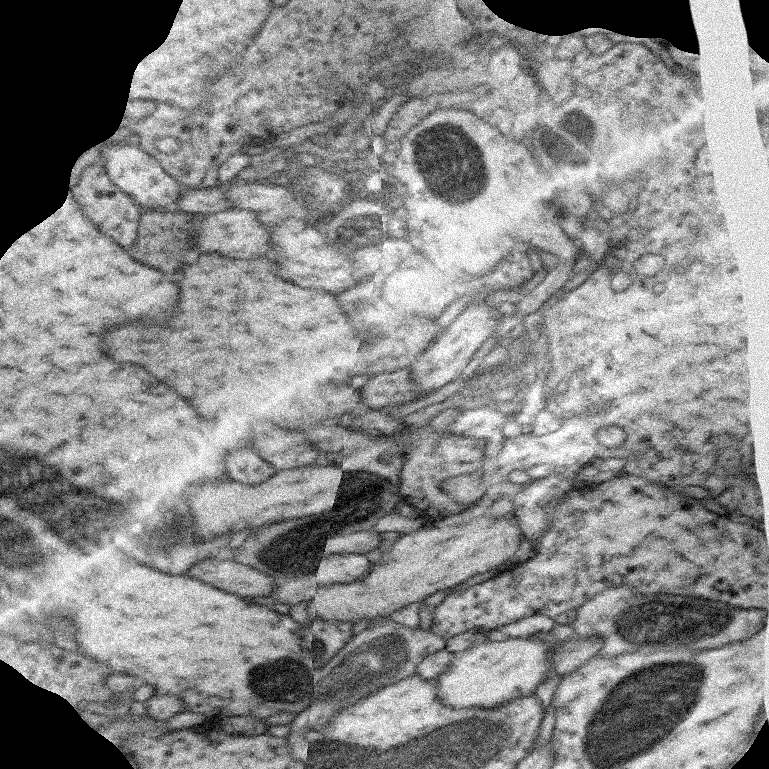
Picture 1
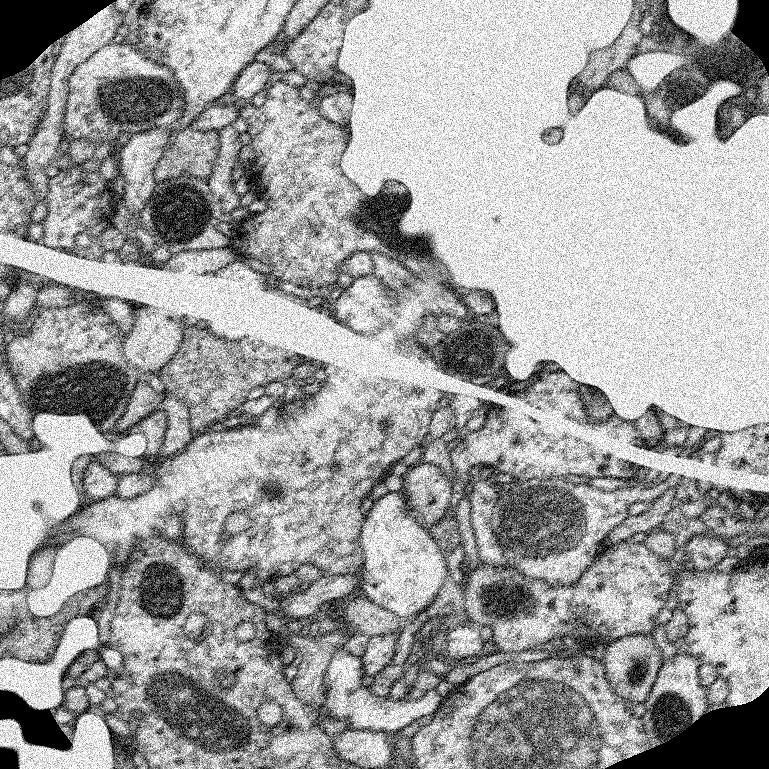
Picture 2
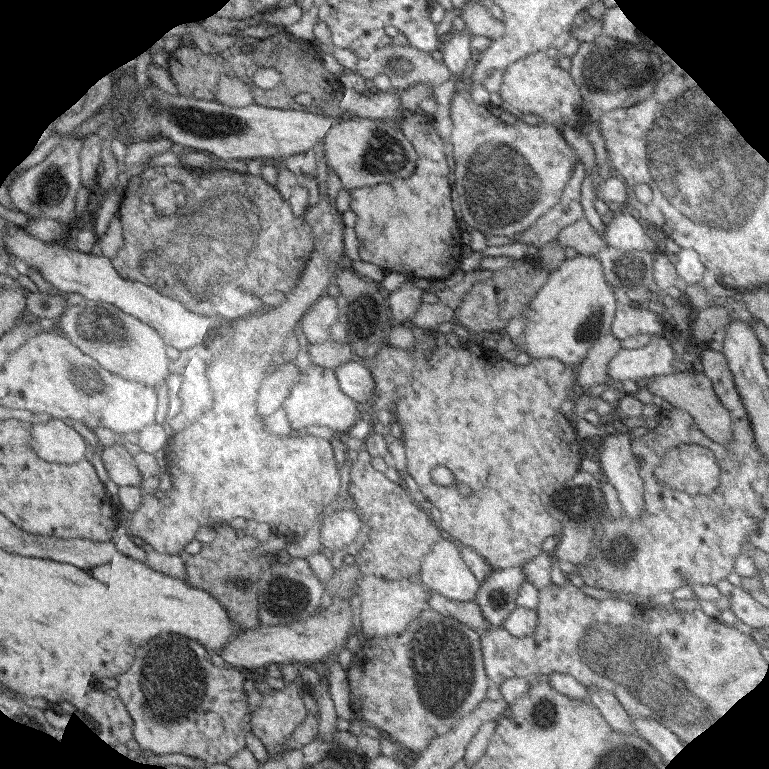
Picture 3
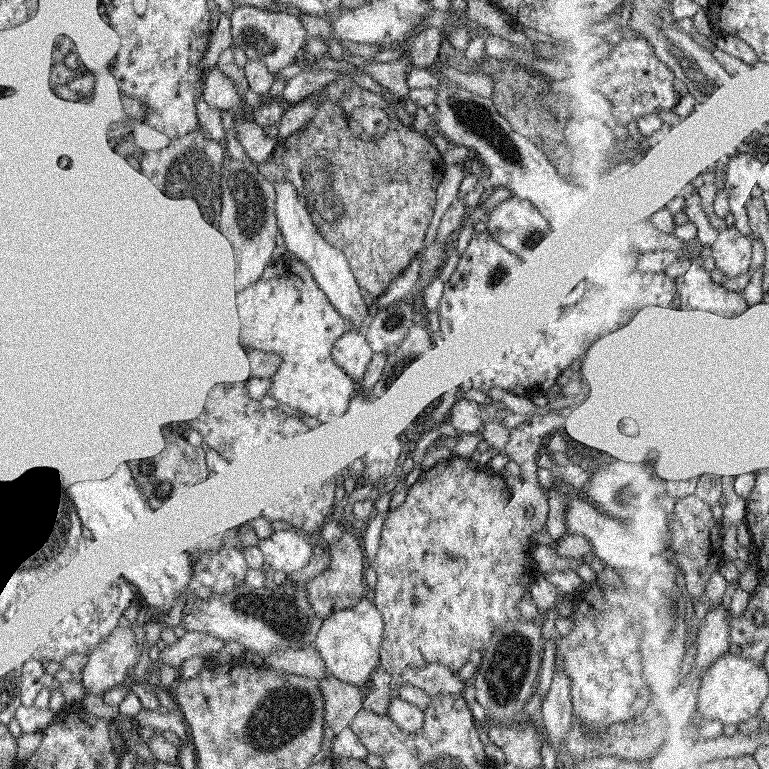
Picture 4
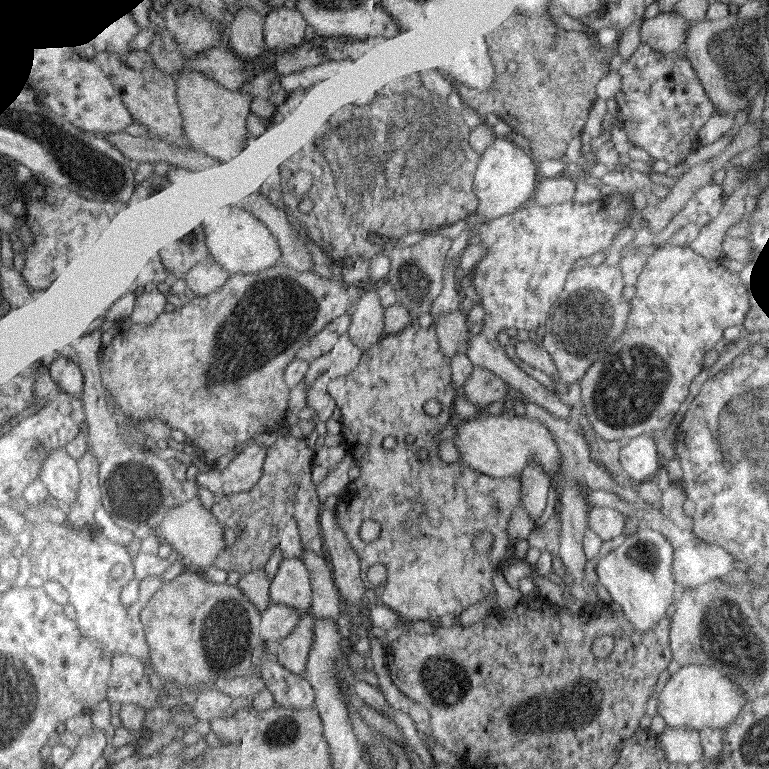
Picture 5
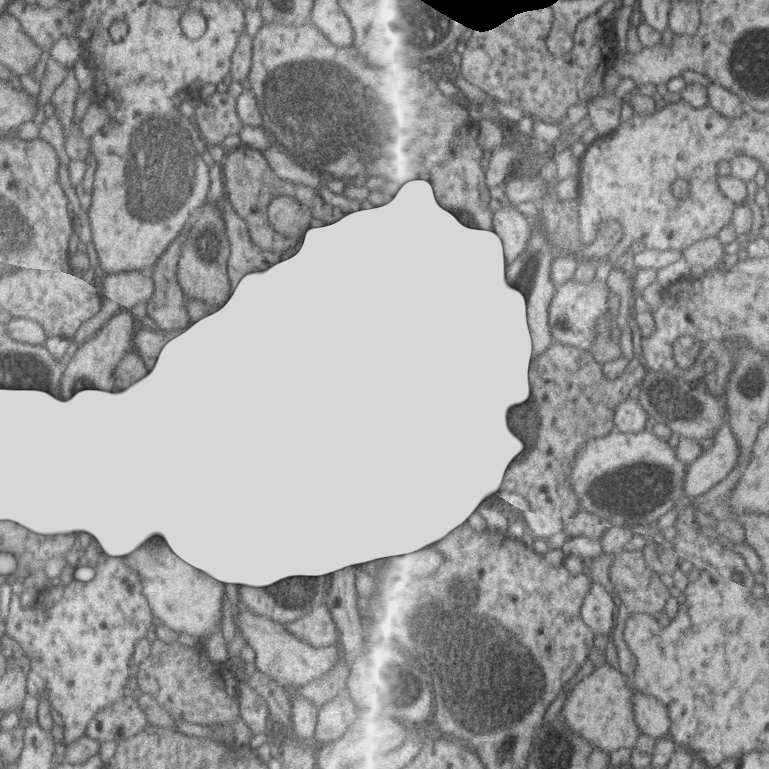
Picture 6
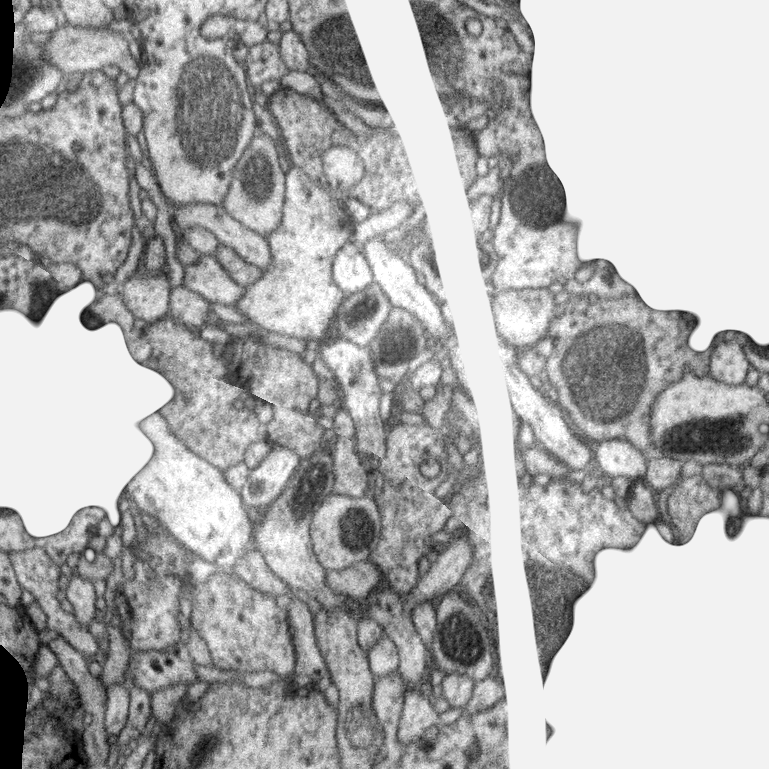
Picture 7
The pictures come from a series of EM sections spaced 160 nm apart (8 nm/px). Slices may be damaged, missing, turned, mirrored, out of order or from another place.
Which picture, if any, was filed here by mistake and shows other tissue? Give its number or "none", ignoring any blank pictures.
1

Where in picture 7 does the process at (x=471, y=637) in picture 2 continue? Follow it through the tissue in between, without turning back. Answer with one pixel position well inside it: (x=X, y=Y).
(x=729, y=365)

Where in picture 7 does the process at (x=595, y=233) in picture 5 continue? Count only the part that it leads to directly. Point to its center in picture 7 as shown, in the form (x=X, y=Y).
(x=549, y=227)

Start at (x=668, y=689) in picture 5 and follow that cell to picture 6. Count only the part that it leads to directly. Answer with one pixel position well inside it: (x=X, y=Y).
(x=600, y=709)

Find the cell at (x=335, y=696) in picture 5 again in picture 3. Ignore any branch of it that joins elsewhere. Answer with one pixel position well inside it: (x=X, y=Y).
(x=672, y=747)

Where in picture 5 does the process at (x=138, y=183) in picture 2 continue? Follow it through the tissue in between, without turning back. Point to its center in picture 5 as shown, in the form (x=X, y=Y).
(x=61, y=474)

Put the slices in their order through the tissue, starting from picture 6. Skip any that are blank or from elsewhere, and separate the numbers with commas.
6, 7, 4, 3, 2, 5

